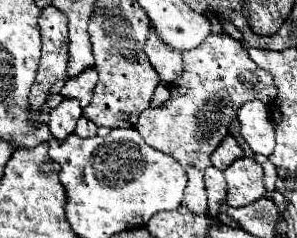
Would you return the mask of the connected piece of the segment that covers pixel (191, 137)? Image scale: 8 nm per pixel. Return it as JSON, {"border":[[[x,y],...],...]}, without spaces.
{"border":[[[211,33],[199,47],[183,51],[183,63],[183,73],[169,83],[169,101],[145,109],[135,127],[151,147],[171,155],[185,167],[189,185],[183,205],[201,215],[207,213],[203,173],[211,165],[211,153],[229,135],[229,125],[237,117],[237,111],[253,99],[269,105],[275,99],[275,87],[271,73],[259,69],[247,55],[247,49],[227,33]]]}

